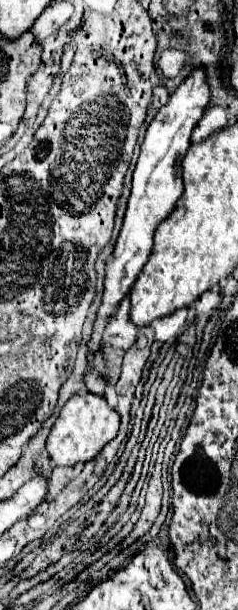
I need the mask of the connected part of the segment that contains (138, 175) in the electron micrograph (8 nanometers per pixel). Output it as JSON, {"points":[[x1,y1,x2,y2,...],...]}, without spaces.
{"points":[[201,65,175,89,169,103,159,109,159,113,147,127,147,135,141,143,141,153,139,153,139,159,133,171,133,187,131,187,129,203,127,203,125,221,123,221,119,239,115,243,113,261,107,261,107,269,105,269,107,271,105,273,105,295,103,295,103,305,97,315,93,335,91,335,91,343,89,343,91,353,99,349,101,333,103,333,103,327,109,315,113,315,117,303,129,293,129,289,135,283,135,277,139,275,141,267,147,263,147,257,153,245,153,231,157,229,159,221,163,221,163,217,169,215,171,207,181,197,181,191,183,191,181,161,191,145,191,133,195,125,199,123,199,119,203,117,209,105,209,99,211,99,211,89,207,83,207,71]]}

